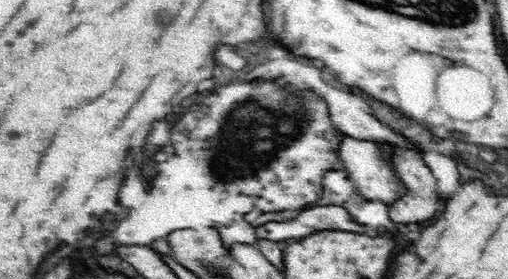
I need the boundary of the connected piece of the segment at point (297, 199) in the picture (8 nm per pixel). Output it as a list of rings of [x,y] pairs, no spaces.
[[[264,81],[264,83],[232,83],[232,85],[218,87],[216,91],[200,97],[200,103],[196,103],[192,109],[184,111],[184,115],[178,115],[178,121],[174,123],[174,127],[170,131],[170,141],[172,141],[172,147],[174,147],[174,155],[170,155],[164,163],[158,163],[158,175],[150,181],[148,203],[144,207],[140,207],[140,209],[132,209],[124,221],[116,221],[116,229],[110,233],[112,241],[96,241],[96,253],[98,255],[110,253],[112,245],[116,245],[116,243],[150,246],[150,241],[162,239],[162,237],[165,239],[172,230],[177,229],[198,229],[198,225],[217,229],[218,226],[227,226],[229,223],[235,222],[238,217],[242,219],[246,211],[254,211],[254,209],[258,214],[285,209],[293,213],[309,208],[311,205],[316,205],[318,195],[322,195],[323,174],[329,170],[342,169],[342,163],[338,161],[337,149],[338,143],[342,142],[344,135],[331,124],[325,100],[320,99],[320,97],[314,97],[314,93],[310,93],[310,91],[290,91],[290,89],[274,85],[272,81]]]

